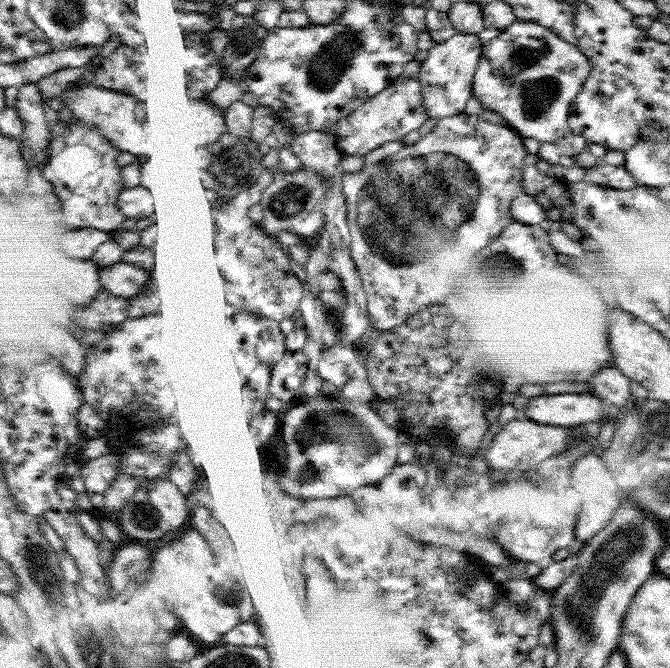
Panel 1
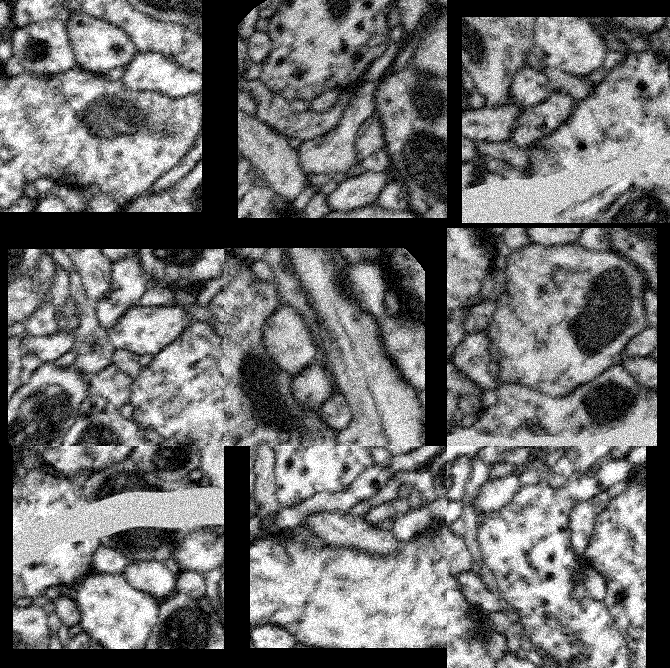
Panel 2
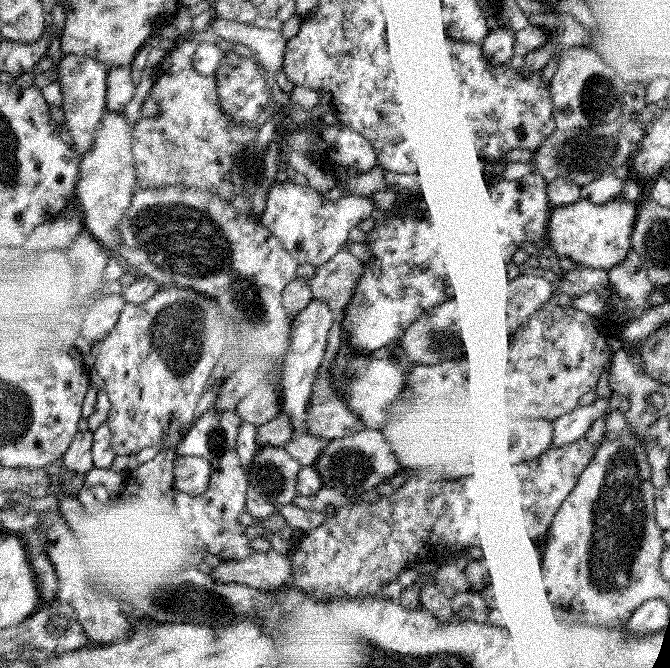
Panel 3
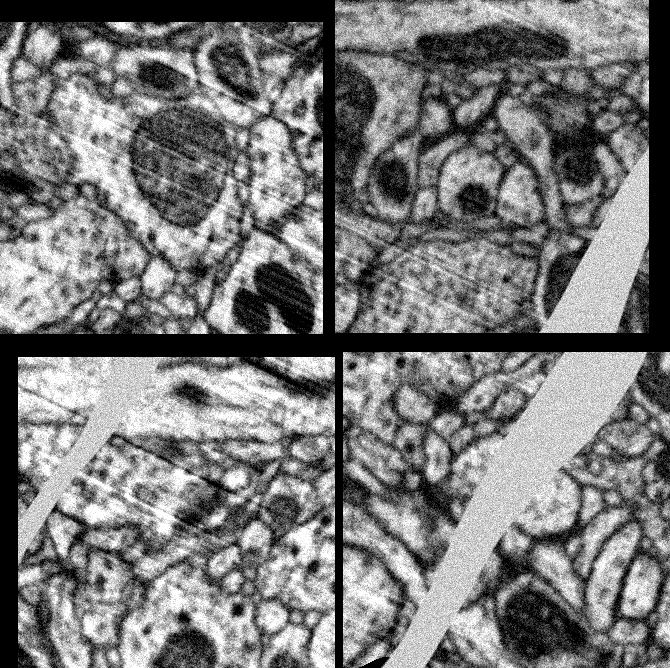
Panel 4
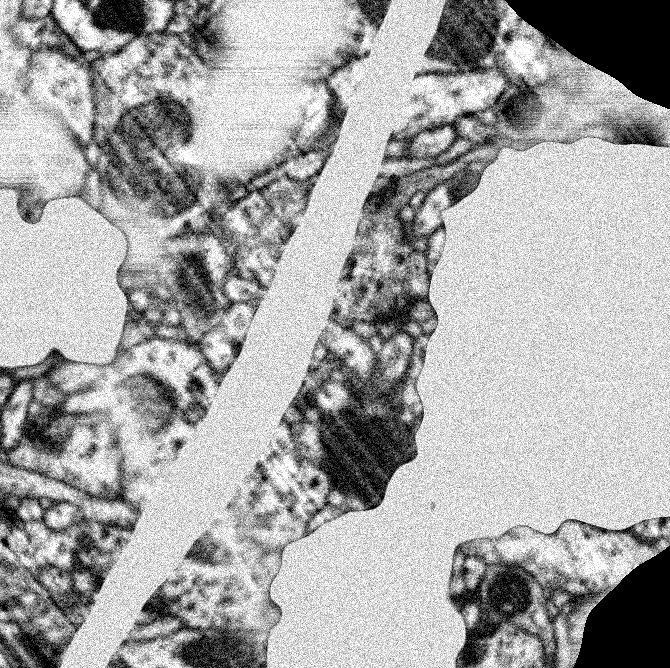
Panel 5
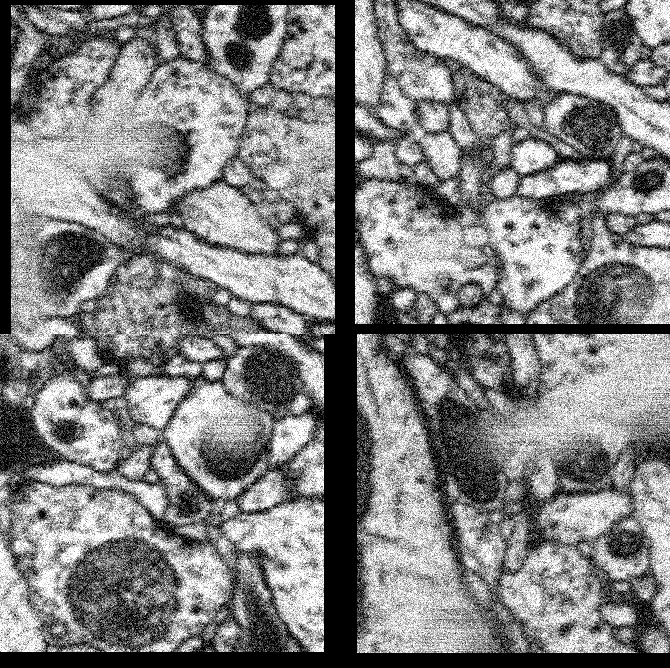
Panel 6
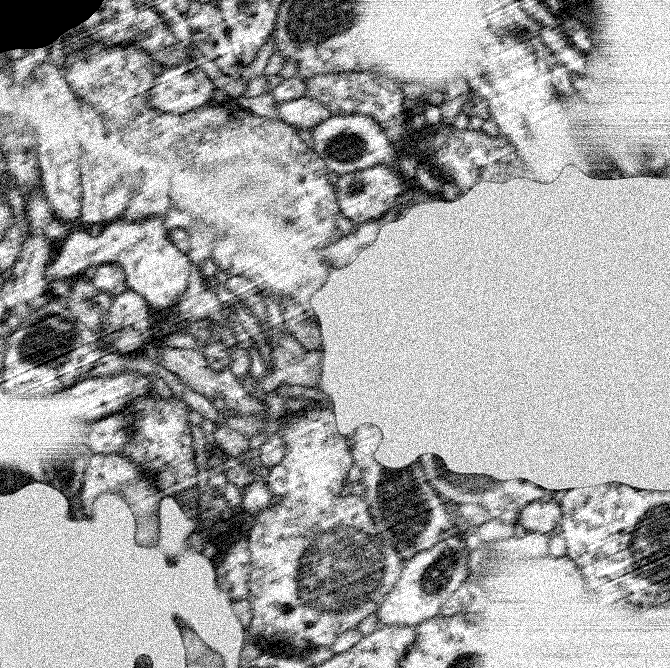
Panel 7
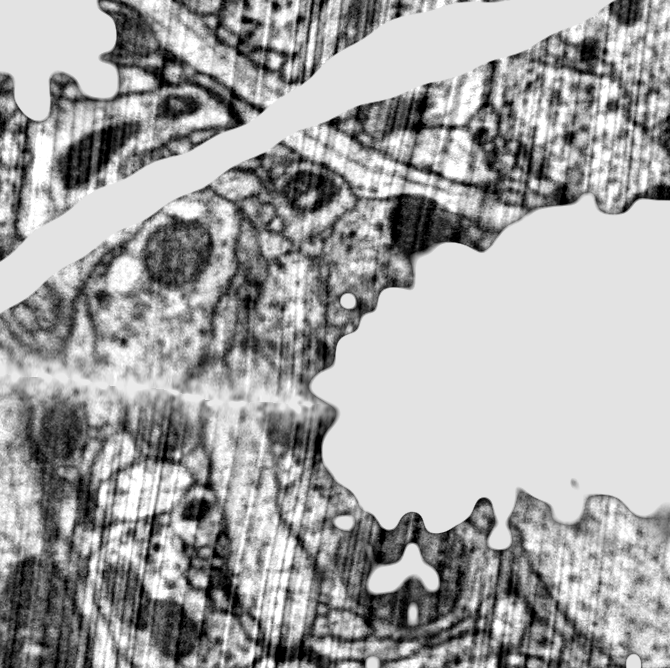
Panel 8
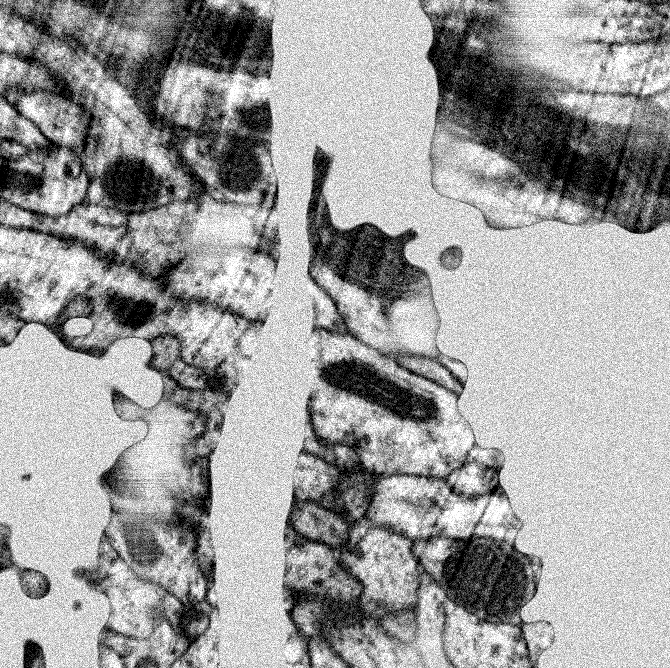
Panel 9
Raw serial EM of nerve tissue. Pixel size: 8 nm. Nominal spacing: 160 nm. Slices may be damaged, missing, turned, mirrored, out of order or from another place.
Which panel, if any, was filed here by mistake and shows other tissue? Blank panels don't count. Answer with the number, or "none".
9

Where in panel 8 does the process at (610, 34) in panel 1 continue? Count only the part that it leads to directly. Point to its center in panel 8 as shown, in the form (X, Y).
(629, 12)

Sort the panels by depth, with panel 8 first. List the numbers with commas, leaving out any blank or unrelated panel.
8, 6, 5, 1, 4, 7, 3, 2

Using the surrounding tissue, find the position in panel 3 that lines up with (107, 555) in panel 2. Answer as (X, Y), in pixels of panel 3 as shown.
(560, 198)

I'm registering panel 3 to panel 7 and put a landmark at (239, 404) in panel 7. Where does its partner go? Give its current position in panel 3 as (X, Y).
(377, 199)

